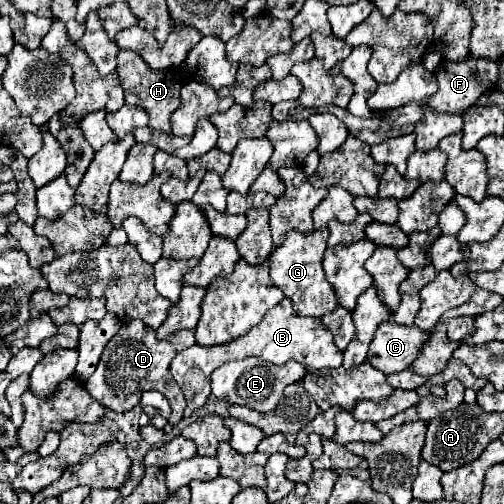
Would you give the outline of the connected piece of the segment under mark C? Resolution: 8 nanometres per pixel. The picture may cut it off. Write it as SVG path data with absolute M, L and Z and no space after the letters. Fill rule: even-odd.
M389 319L377 327L375 337L369 345L367 361L385 375L399 373L411 367L429 337L431 331L421 331L415 325L397 325L393 319Z

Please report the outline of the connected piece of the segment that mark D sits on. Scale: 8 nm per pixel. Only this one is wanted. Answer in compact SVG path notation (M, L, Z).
M141 321L125 323L119 329L119 333L107 343L95 373L85 383L85 389L101 405L105 405L107 409L119 411L119 413L125 413L125 397L139 395L139 393L149 391L149 389L159 391L159 393L163 393L169 399L171 409L173 409L173 413L169 417L169 423L177 425L181 421L181 417L183 417L185 397L181 395L181 389L177 387L177 383L173 383L173 377L171 377L171 371L169 371L169 363L173 361L173 357L177 353L181 353L183 349L187 349L187 347L191 347L195 343L197 343L195 341L195 331L189 331L189 329L177 331L173 335L169 335L169 339L157 341L155 331L145 327Z

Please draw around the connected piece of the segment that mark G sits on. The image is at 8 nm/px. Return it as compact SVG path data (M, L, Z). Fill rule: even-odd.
M327 229L313 231L309 235L301 235L299 231L289 231L285 243L277 247L271 255L271 279L275 285L283 289L285 297L293 301L293 307L299 315L323 317L325 313L333 311L333 307L337 307L333 285L325 279L321 267L323 253L327 249L327 237L329 237Z

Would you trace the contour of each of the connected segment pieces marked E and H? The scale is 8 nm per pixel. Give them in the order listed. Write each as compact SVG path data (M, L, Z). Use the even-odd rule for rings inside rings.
M249 357L243 361L229 361L217 367L217 371L213 371L211 375L211 393L221 401L247 405L255 411L269 413L273 411L273 407L277 407L279 399L283 397L283 389L291 383L301 381L305 375L307 375L307 367L297 361L289 361L285 365L269 365L265 361Z
M119 51L117 53L117 75L121 87L125 91L127 105L139 105L149 115L149 129L171 133L169 117L179 107L179 89L181 89L181 75L177 71L151 71L149 65L133 51Z

